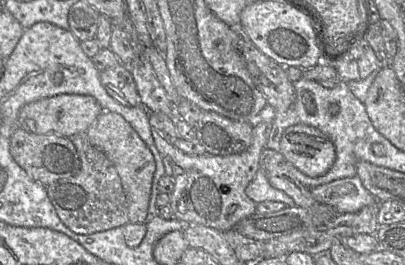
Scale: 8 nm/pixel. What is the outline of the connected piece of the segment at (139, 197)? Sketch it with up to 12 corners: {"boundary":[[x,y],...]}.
{"boundary":[[120,114],[87,130],[115,166],[130,223],[146,223],[156,164]]}

